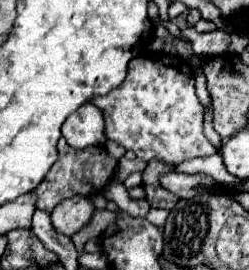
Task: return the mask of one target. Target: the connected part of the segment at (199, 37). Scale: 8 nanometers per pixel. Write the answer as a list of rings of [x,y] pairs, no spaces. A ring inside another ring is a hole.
[[[186,27],[181,34],[188,38],[198,56],[219,56],[227,52],[231,43],[230,34],[219,29],[200,34],[193,28]]]

